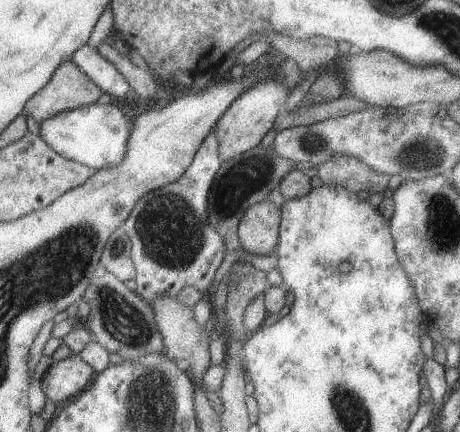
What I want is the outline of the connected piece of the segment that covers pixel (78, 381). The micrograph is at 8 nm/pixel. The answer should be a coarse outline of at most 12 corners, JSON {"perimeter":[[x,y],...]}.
{"perimeter":[[78,353],[43,372],[47,400],[64,402],[90,384],[92,368]]}

